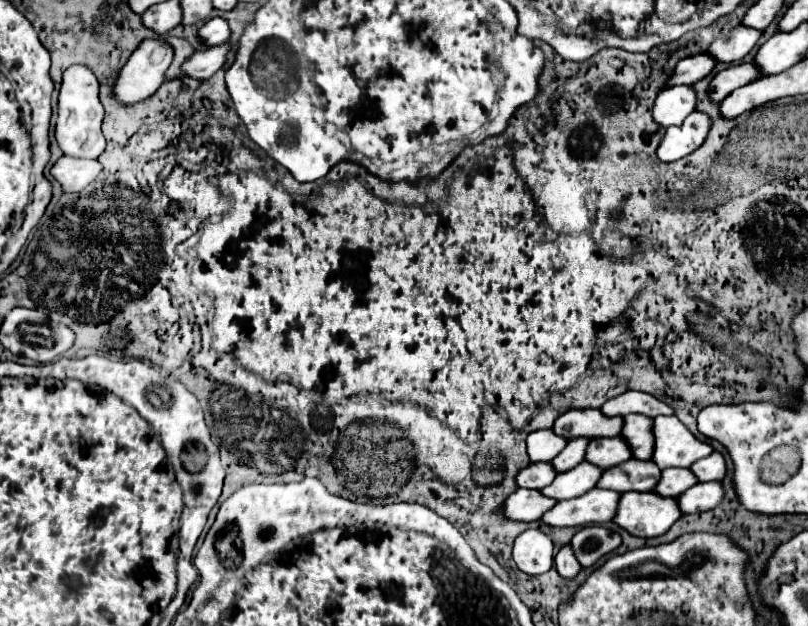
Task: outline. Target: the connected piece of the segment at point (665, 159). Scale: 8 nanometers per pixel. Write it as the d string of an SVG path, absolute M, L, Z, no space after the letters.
M693 111L681 127L669 127L657 147L657 159L661 163L673 163L693 153L707 137L711 119L705 113Z

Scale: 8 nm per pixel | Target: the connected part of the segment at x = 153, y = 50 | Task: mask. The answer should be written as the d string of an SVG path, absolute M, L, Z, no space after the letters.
M145 39L121 67L113 83L113 97L121 105L135 105L151 97L165 81L173 49L157 39Z

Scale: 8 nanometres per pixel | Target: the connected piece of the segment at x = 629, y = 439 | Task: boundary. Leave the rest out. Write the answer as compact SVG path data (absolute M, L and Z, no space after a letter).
M625 415L621 437L629 445L631 455L639 461L647 461L653 455L653 433L651 433L651 419L643 415Z

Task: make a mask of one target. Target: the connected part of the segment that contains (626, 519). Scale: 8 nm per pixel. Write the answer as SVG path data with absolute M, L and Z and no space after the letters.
M625 493L619 499L613 523L635 537L659 537L681 517L675 499L659 497L657 493Z

